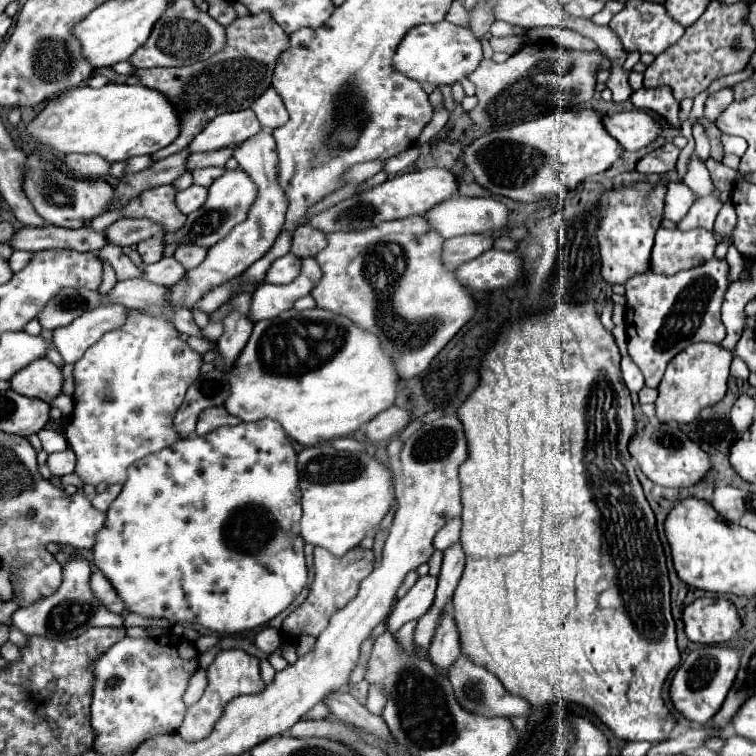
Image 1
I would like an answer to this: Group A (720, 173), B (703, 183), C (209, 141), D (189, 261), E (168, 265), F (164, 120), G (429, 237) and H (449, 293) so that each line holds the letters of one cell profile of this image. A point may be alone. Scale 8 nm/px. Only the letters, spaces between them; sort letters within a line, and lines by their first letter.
A
B
C
D
E
F
G H

